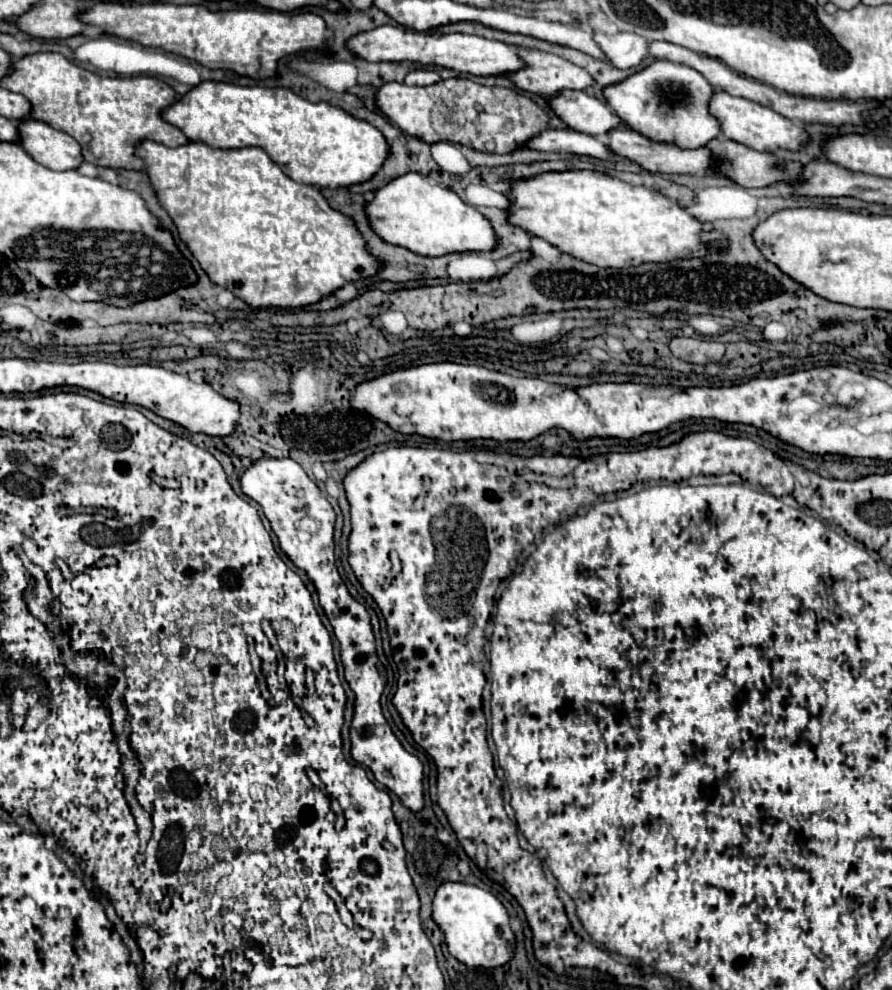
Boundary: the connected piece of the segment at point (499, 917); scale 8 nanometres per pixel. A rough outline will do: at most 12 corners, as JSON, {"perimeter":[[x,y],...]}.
{"perimeter":[[445,882],[433,920],[465,966],[511,960],[515,934],[487,890]]}

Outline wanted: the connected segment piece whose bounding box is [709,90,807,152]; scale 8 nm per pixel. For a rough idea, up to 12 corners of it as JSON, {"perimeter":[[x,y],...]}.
{"perimeter":[[713,92],[709,114],[729,140],[765,152],[801,148],[801,124]]}

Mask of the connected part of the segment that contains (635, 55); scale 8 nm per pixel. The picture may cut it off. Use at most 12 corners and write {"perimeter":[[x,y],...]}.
{"perimeter":[[595,34],[609,62],[635,68],[649,54],[649,40],[639,34]]}

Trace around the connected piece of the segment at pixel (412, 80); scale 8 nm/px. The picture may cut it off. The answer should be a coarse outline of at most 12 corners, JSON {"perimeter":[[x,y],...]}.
{"perimeter":[[411,70],[407,86],[429,86],[439,82],[435,70]]}

